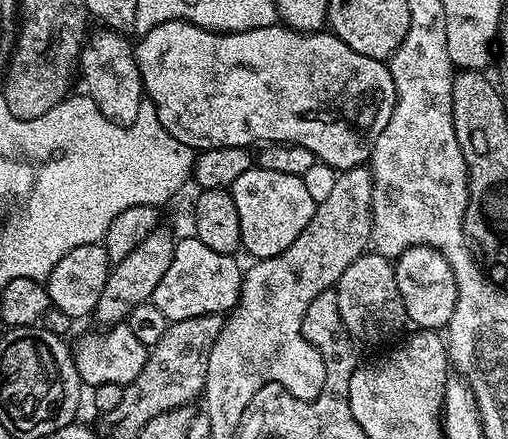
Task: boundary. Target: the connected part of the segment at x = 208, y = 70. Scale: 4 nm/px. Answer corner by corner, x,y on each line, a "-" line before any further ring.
169,21
168,23
160,23
156,27
152,27
152,31
141,34
137,38
136,48
134,51
134,58
138,64
138,70
142,76
142,88
145,96
148,98
149,104
154,106
154,110
158,112
158,121
169,131
169,133
176,139
180,139
180,143
184,143
188,148
201,151
203,149
220,149
223,145
240,145
243,147
255,147
261,141
287,141
290,145
299,145
302,149
307,149
314,157
319,157
326,165
331,165
337,171
345,171
347,169
356,169
365,166
369,162
371,153
374,152
374,144
380,135
380,131
384,131
384,127
388,127
388,119
392,119
392,111
394,110
394,103
398,100
396,91
394,90
394,80
390,74
389,68
383,62
372,59
368,55
360,55
356,51
352,51
352,47
348,47
348,43
341,41
339,37
335,37
333,32
319,31
316,33
298,33
294,29
288,29
281,23
275,23
268,27
260,27
252,31
240,31
239,33
213,33
211,29
202,29
198,25
193,25
190,21

